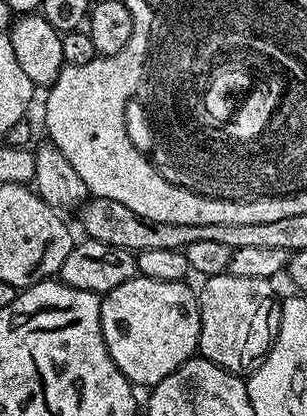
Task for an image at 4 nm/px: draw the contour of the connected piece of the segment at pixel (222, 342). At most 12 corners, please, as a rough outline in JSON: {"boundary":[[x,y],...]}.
{"boundary":[[201,282],[198,352],[253,372],[272,347],[273,283]]}

